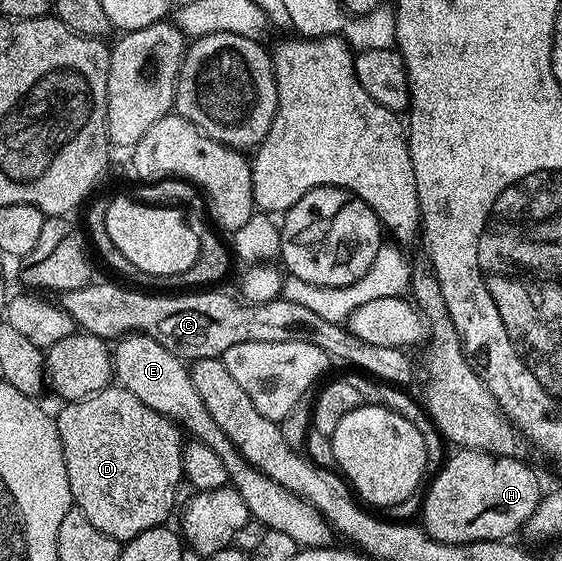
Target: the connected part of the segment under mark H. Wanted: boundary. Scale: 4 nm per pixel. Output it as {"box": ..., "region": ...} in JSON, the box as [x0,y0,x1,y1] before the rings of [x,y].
{"box":[420,450,543,544],"region":[[[457,450],[432,477],[433,485],[423,496],[420,523],[431,538],[448,544],[480,540],[509,540],[528,525],[543,497],[537,476],[525,460],[492,456],[489,452]]]}

